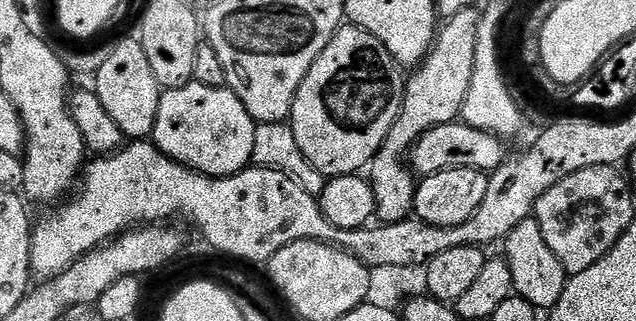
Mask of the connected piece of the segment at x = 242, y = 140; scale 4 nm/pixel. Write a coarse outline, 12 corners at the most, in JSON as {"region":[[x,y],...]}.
{"region":[[230,88],[160,95],[153,143],[202,176],[251,164],[255,119]]}

